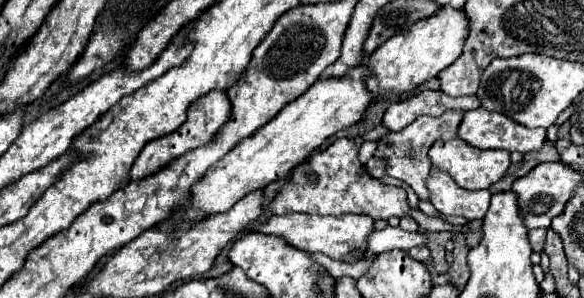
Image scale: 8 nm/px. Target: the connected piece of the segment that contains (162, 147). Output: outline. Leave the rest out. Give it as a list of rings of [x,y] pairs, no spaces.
[[[211,90],[209,94],[197,98],[189,110],[187,110],[187,120],[171,134],[167,136],[161,136],[161,138],[155,138],[151,142],[145,144],[145,148],[141,150],[141,154],[137,156],[133,168],[131,168],[131,180],[141,180],[141,178],[147,178],[151,174],[155,174],[157,170],[161,170],[163,166],[167,166],[173,158],[197,148],[197,146],[203,146],[205,142],[213,140],[213,136],[217,134],[219,126],[223,122],[227,122],[231,114],[231,104],[229,104],[229,98],[225,92],[219,92],[219,90]]]

